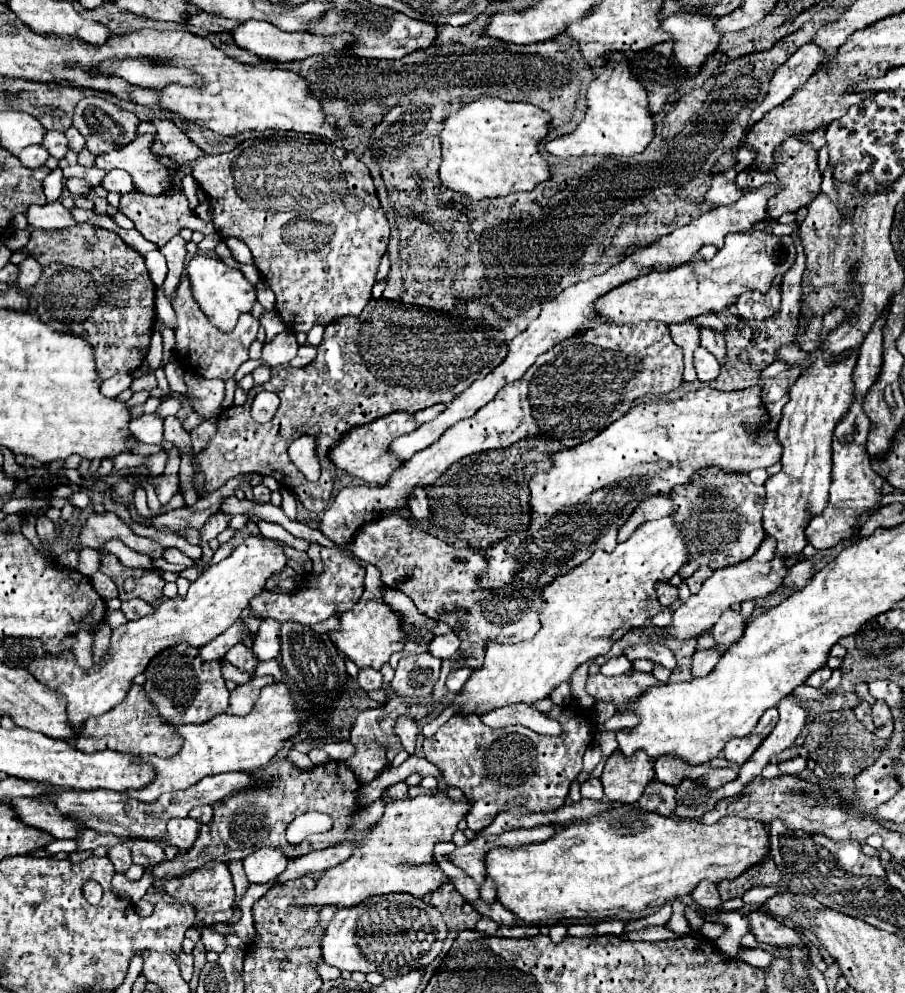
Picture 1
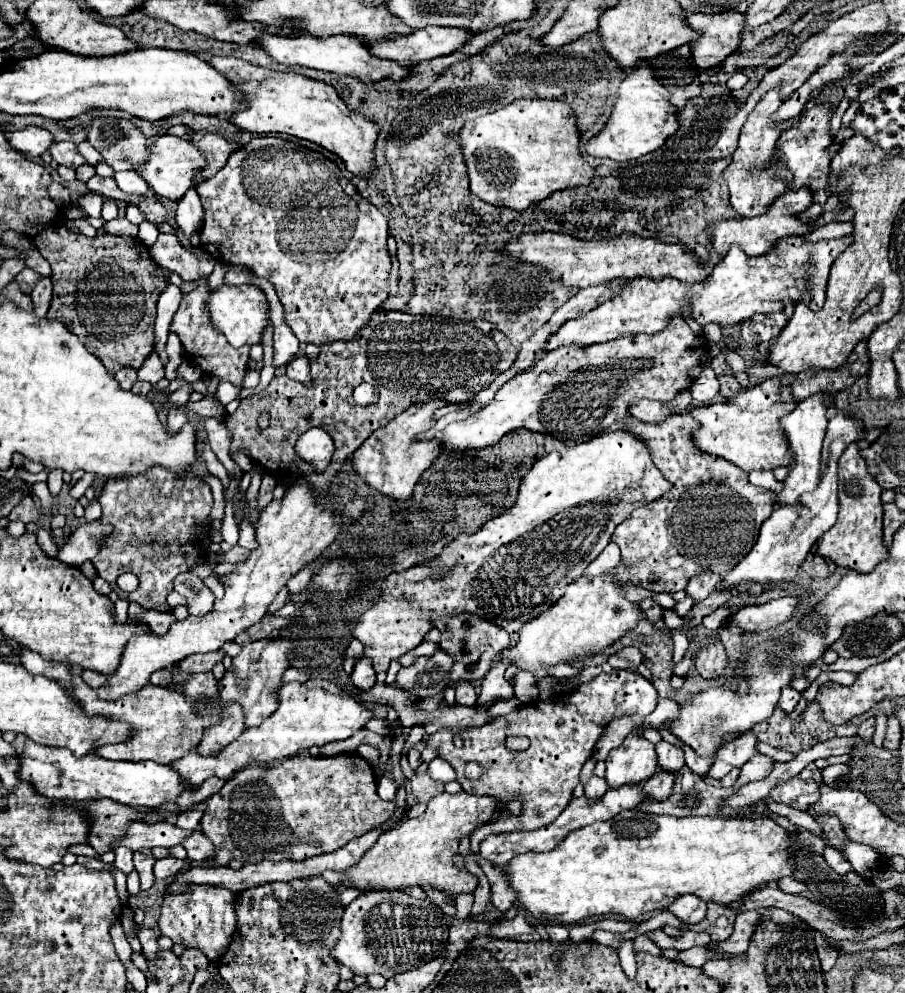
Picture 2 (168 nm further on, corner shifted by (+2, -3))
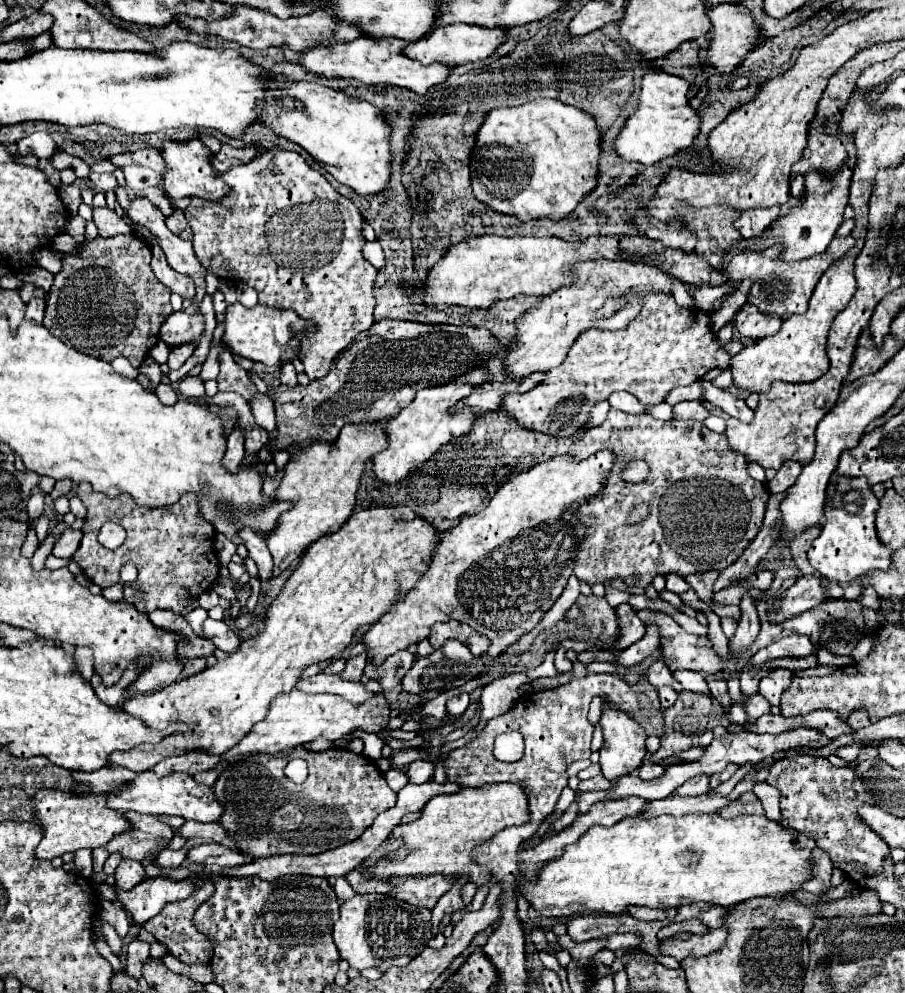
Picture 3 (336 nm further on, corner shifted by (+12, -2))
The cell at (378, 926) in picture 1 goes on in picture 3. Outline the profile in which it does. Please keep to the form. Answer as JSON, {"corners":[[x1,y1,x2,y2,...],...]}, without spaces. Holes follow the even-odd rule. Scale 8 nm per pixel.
{"corners":[[380,893,354,895,350,901,342,903,340,919,334,923,334,943,340,957,350,963,350,967,362,971,376,967,388,971,390,967,408,965,422,949,426,949,432,939,430,911,412,907,404,901,390,899]]}

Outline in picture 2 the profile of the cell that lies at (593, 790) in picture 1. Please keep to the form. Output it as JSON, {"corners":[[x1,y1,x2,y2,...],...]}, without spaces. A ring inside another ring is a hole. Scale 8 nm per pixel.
{"corners":[[598,776,590,778,590,780,584,784,584,794,586,794,586,798,590,798,590,800,600,800,600,798,606,794,606,790,608,790,606,780,604,780,604,778,598,778]]}

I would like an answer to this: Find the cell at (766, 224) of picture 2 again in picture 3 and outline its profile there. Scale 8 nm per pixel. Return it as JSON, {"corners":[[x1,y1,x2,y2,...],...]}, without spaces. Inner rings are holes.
{"corners":[[854,141,848,143,848,159,832,179,824,179,820,171,808,171,806,175,806,195,800,203,800,207,794,207,786,217,778,219,772,227,774,235,782,241,784,253,778,257,782,261,796,261,796,259,806,259,816,253,824,253,826,247,830,245,836,229,844,221,844,207,848,205,848,195,850,195,850,181,852,181,852,171,856,167,856,145]]}

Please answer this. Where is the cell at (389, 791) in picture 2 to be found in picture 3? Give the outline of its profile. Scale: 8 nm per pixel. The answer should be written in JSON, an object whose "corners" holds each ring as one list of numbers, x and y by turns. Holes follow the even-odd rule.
{"corners":[[392,767,388,773,386,773,386,781,390,787,394,787,394,791,400,791,406,783,408,783,408,773,406,769,396,769]]}

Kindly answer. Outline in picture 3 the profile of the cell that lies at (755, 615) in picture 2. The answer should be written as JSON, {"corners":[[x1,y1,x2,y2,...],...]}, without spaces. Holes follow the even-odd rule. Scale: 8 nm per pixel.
{"corners":[[818,573,812,575,804,575,796,581,796,585,792,585,786,593,786,597,780,601,780,609,772,611,768,609,768,617,774,623,780,623,792,615,804,613,820,603,824,603,828,599,828,593,824,591,822,579]]}

